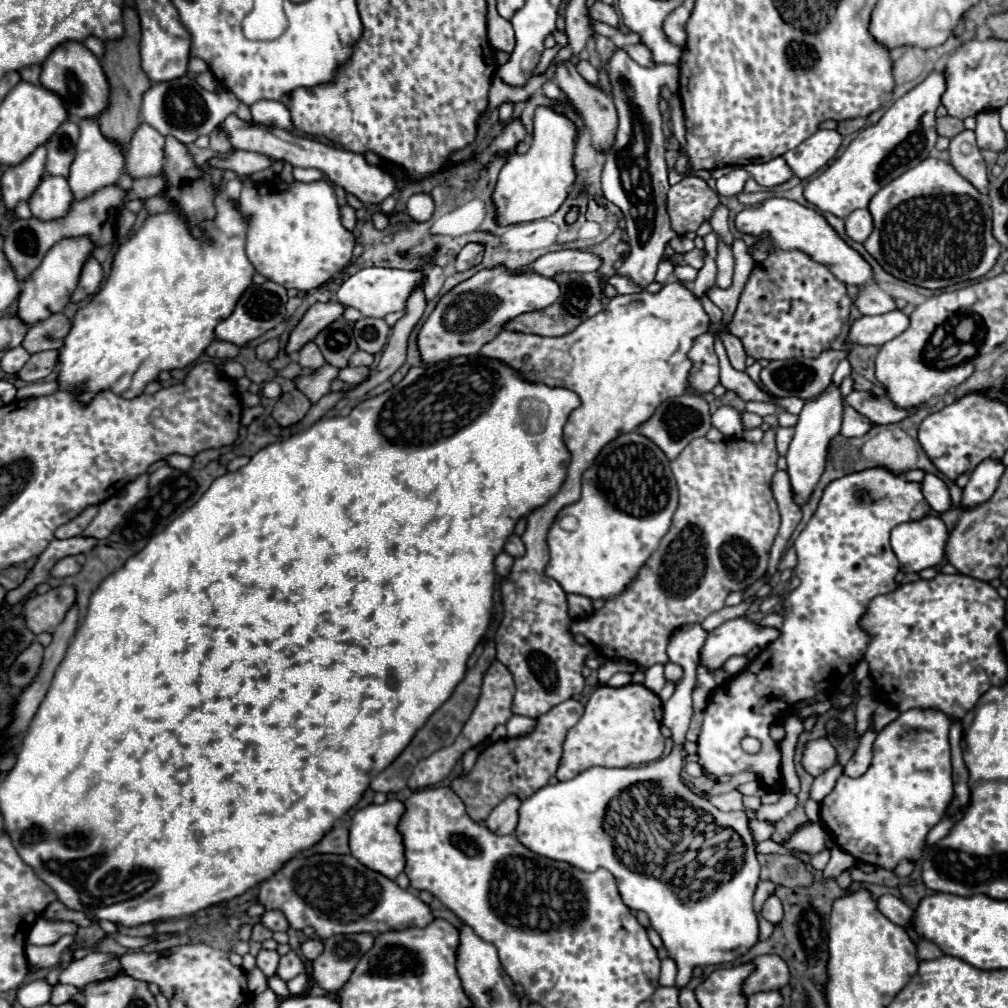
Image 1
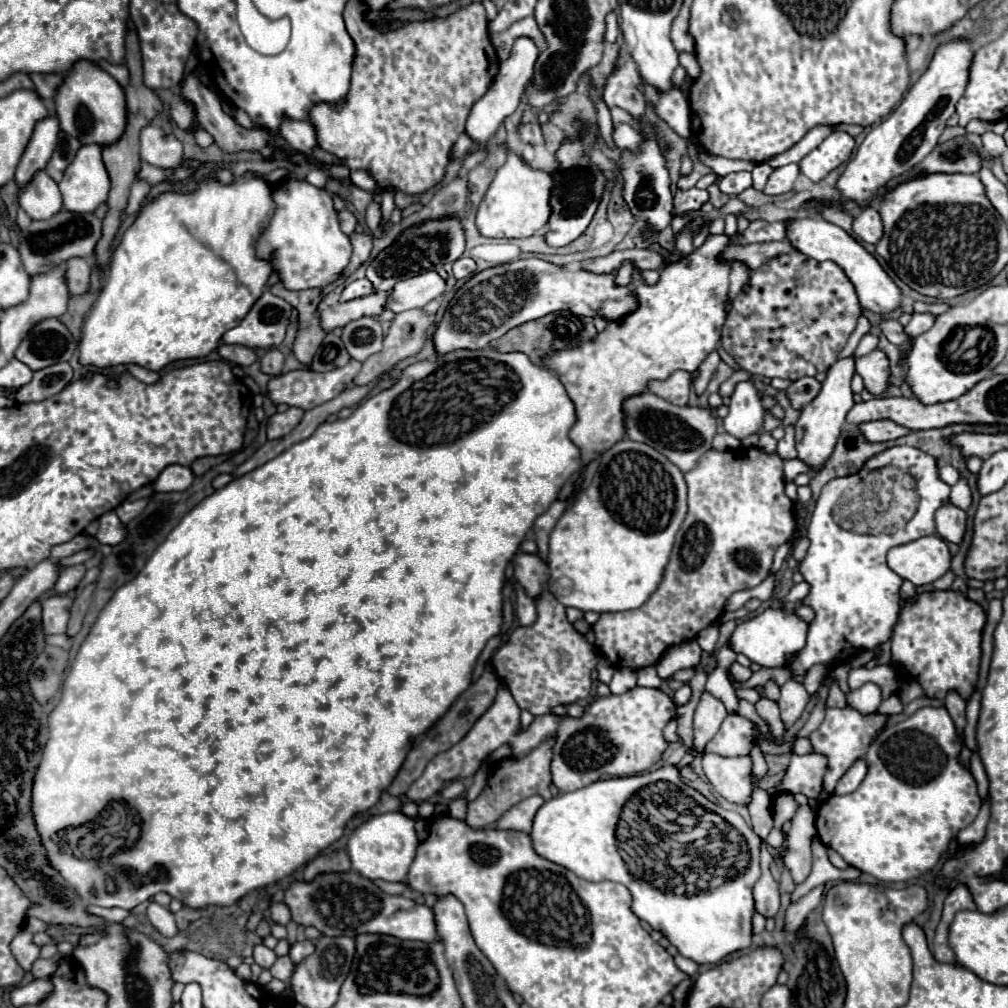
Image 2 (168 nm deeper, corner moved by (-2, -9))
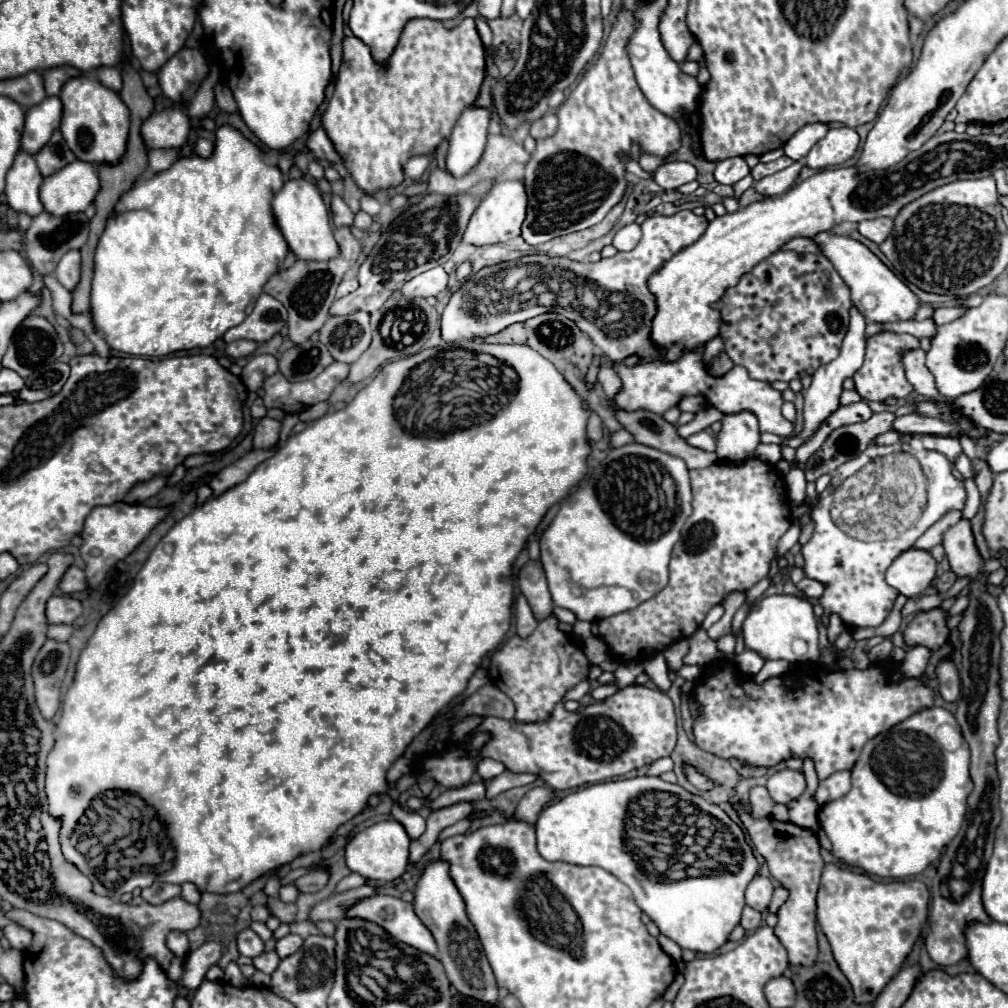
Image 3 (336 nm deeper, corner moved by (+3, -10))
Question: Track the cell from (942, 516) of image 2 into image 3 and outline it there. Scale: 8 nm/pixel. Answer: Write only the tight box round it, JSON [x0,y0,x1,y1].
[926,520,1004,966]

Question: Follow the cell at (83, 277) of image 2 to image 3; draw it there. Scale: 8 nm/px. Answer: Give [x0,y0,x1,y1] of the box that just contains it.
[54,250,80,290]

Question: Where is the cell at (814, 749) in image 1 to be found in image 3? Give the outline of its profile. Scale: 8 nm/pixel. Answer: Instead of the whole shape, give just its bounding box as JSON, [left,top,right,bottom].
[766,768,806,804]

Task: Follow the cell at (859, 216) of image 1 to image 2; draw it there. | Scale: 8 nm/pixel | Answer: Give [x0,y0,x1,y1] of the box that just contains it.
[853,207,883,243]

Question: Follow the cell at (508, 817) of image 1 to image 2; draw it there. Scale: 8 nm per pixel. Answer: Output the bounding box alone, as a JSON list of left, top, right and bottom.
[497,795,543,833]

